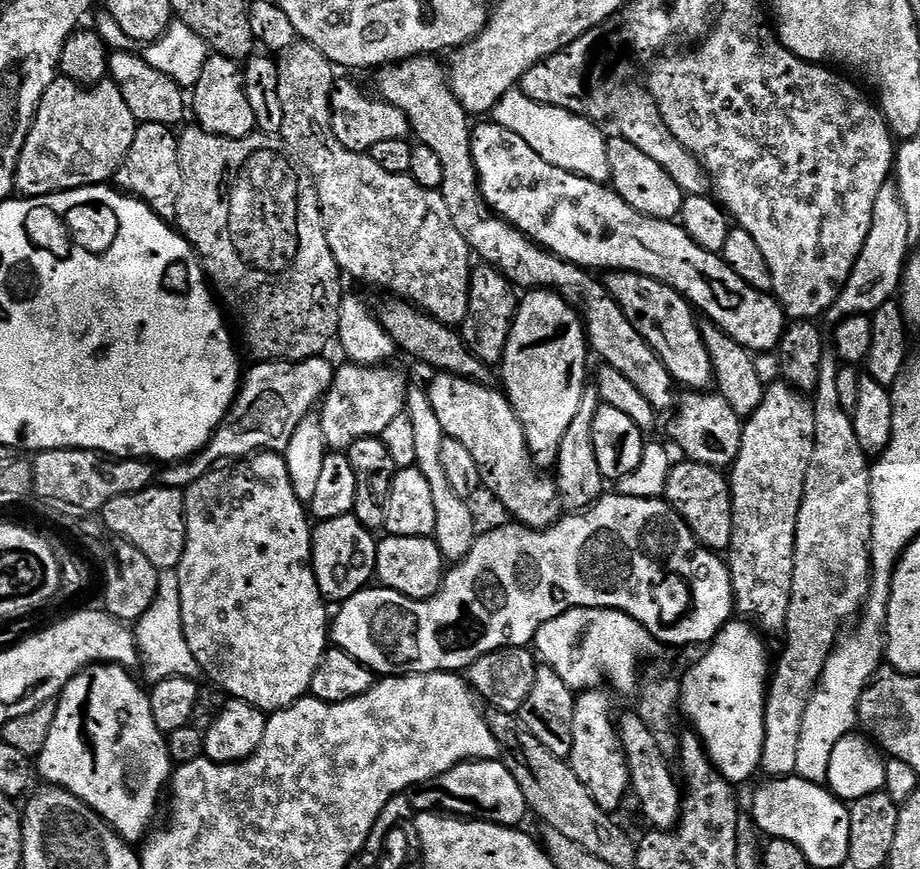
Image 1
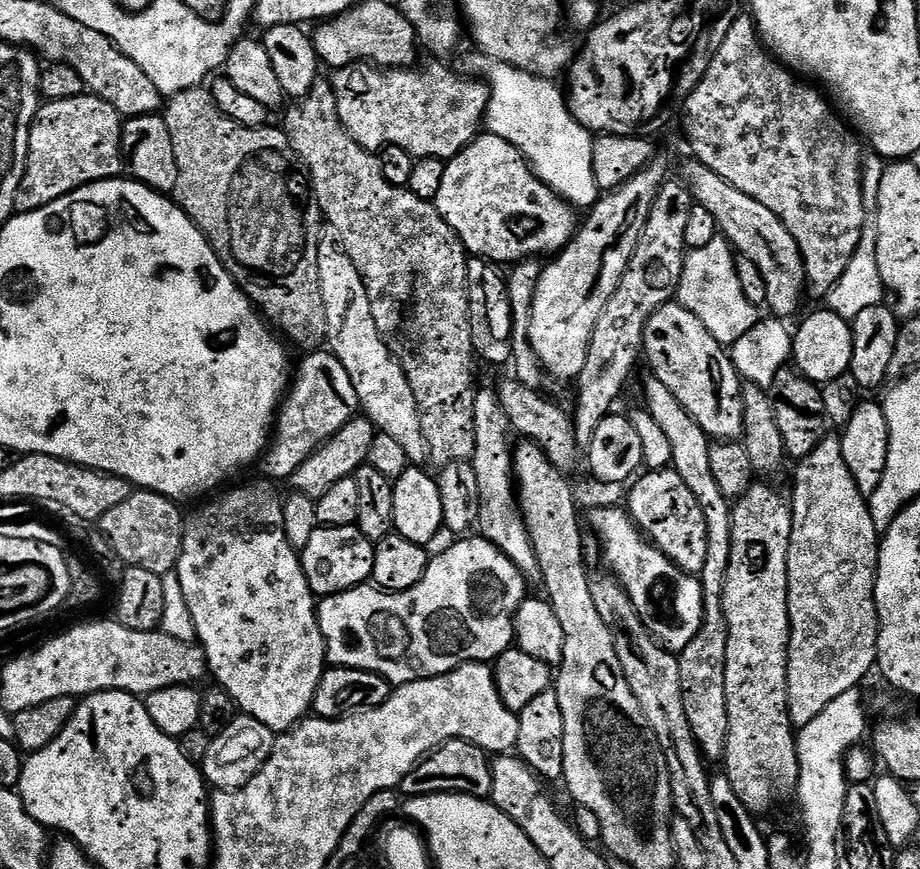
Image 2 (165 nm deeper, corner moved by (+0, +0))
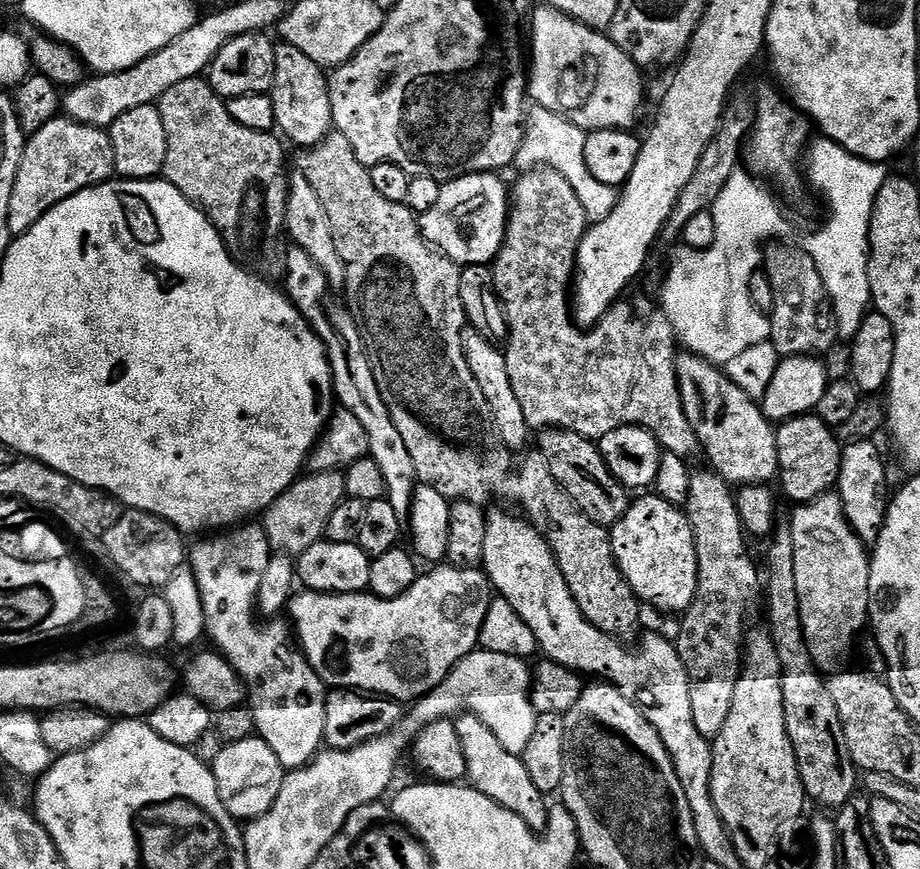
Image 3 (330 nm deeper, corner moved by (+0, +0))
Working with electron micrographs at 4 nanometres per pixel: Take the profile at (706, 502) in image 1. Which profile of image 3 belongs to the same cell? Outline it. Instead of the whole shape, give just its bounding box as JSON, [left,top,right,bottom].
[611,494,698,614]

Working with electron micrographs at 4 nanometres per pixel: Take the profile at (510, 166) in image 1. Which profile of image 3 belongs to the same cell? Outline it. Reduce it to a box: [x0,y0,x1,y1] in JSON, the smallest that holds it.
[419,172,510,266]

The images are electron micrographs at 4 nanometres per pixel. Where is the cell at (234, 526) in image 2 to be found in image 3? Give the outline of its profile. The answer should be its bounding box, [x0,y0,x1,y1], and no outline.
[190,522,326,770]

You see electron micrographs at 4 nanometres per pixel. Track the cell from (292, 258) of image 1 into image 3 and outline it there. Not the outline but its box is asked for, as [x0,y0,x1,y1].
[158,78,289,270]

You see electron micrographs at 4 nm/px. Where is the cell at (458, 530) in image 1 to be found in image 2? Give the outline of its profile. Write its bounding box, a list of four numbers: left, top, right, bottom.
[318,234,429,466]

